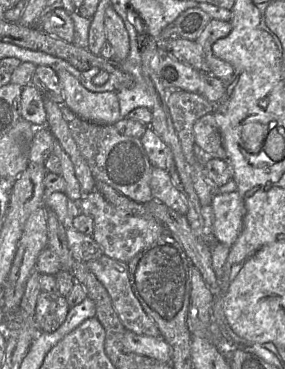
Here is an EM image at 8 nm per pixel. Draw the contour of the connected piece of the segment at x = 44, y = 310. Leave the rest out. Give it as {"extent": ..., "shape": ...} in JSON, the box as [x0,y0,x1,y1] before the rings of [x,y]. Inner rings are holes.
{"extent":[34,291,69,333],"shape":[[[41,291],[37,297],[34,315],[39,331],[51,333],[57,330],[65,321],[69,309],[66,297],[58,292]]]}

